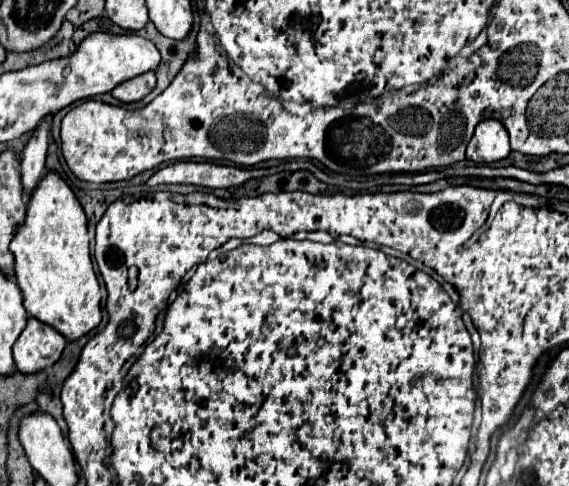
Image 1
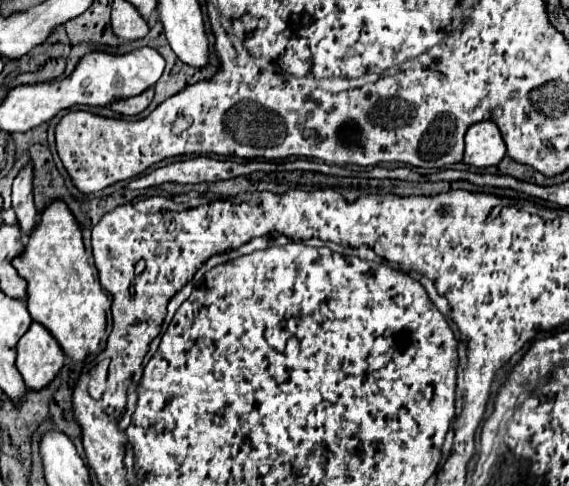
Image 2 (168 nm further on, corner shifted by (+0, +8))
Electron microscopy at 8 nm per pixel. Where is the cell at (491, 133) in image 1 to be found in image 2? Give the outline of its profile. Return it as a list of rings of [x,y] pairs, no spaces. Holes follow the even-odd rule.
[[[493,122],[473,124],[465,134],[463,162],[475,168],[497,166],[505,158],[505,142]]]

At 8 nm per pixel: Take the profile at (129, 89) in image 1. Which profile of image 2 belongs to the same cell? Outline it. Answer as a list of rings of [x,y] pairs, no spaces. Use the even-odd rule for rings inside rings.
[[[153,88],[145,90],[143,94],[139,96],[133,96],[133,98],[127,98],[127,100],[117,100],[111,104],[111,110],[117,112],[117,114],[123,114],[123,116],[137,116],[141,114],[153,100]]]

